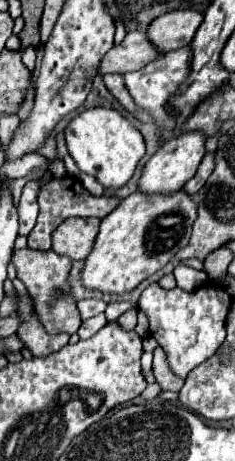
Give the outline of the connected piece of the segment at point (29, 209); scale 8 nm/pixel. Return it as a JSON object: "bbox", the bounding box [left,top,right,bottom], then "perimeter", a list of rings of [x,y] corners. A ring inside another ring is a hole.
{"bbox":[18,181,40,235],"perimeter":[[[28,181],[28,185],[22,191],[20,203],[18,203],[18,217],[20,217],[20,235],[28,235],[32,227],[36,225],[36,215],[38,215],[38,205],[36,205],[36,193],[38,193],[40,181]]]}

